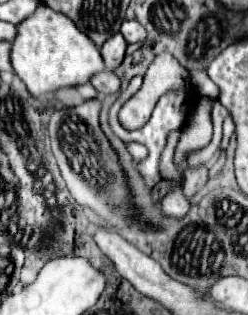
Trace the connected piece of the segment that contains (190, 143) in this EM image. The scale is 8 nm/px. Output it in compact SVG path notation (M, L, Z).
M204 97L192 117L192 121L188 123L188 127L182 129L182 137L178 141L176 153L174 153L174 161L176 165L182 169L182 161L186 159L188 151L192 149L200 149L204 147L212 137L212 123L210 123L210 99Z

